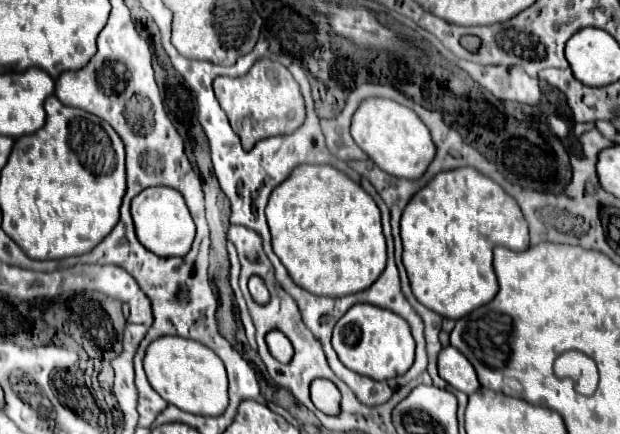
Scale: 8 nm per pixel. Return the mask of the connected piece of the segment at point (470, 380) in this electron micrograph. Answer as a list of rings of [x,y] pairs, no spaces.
[[[446,347],[440,351],[438,373],[448,385],[452,385],[454,389],[458,389],[466,395],[480,389],[478,375],[476,375],[474,367],[468,363],[468,359],[456,347]]]

